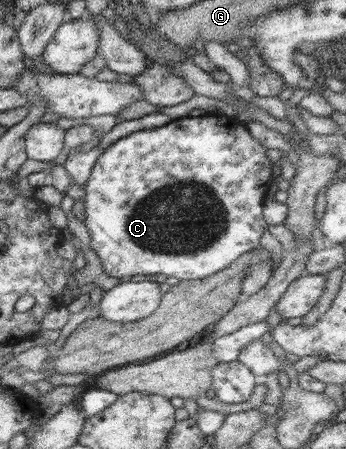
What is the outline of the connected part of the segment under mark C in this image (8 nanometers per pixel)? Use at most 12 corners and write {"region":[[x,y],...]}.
{"region":[[240,120],[116,140],[86,183],[107,276],[260,247],[274,164]]}

